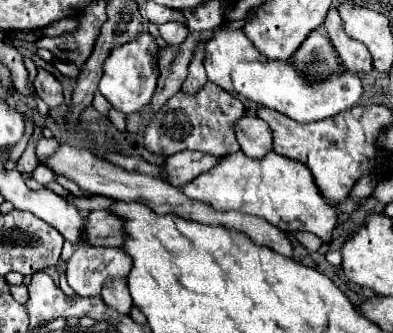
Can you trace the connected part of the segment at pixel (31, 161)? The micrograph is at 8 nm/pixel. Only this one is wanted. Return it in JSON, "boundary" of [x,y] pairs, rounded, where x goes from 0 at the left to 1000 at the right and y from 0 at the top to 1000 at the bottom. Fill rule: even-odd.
{"boundary":[[[92,378],[92,384],[87,384],[87,402],[76,408],[71,438],[66,438],[61,462],[56,462],[51,480],[46,480],[46,511],[51,511],[51,517],[81,523],[81,511],[97,498],[97,474],[92,474],[92,426],[97,426],[97,414],[107,414],[107,378]]]}

